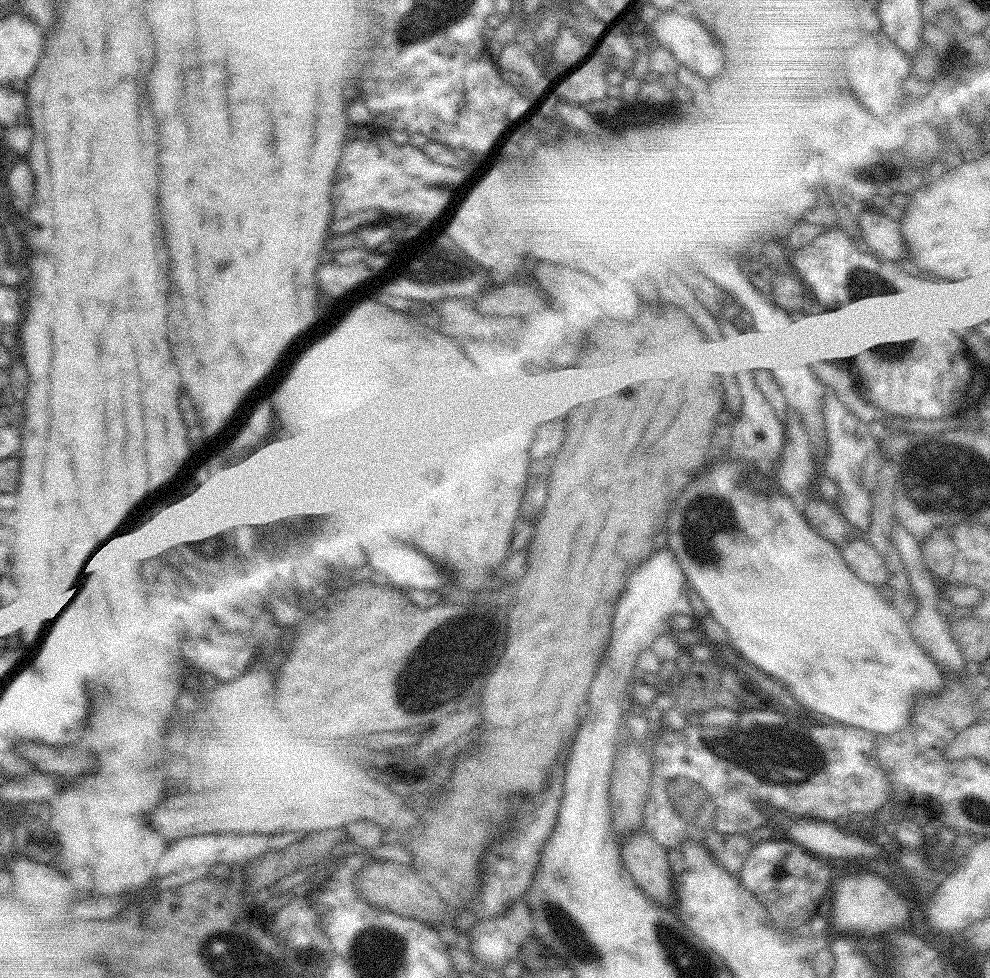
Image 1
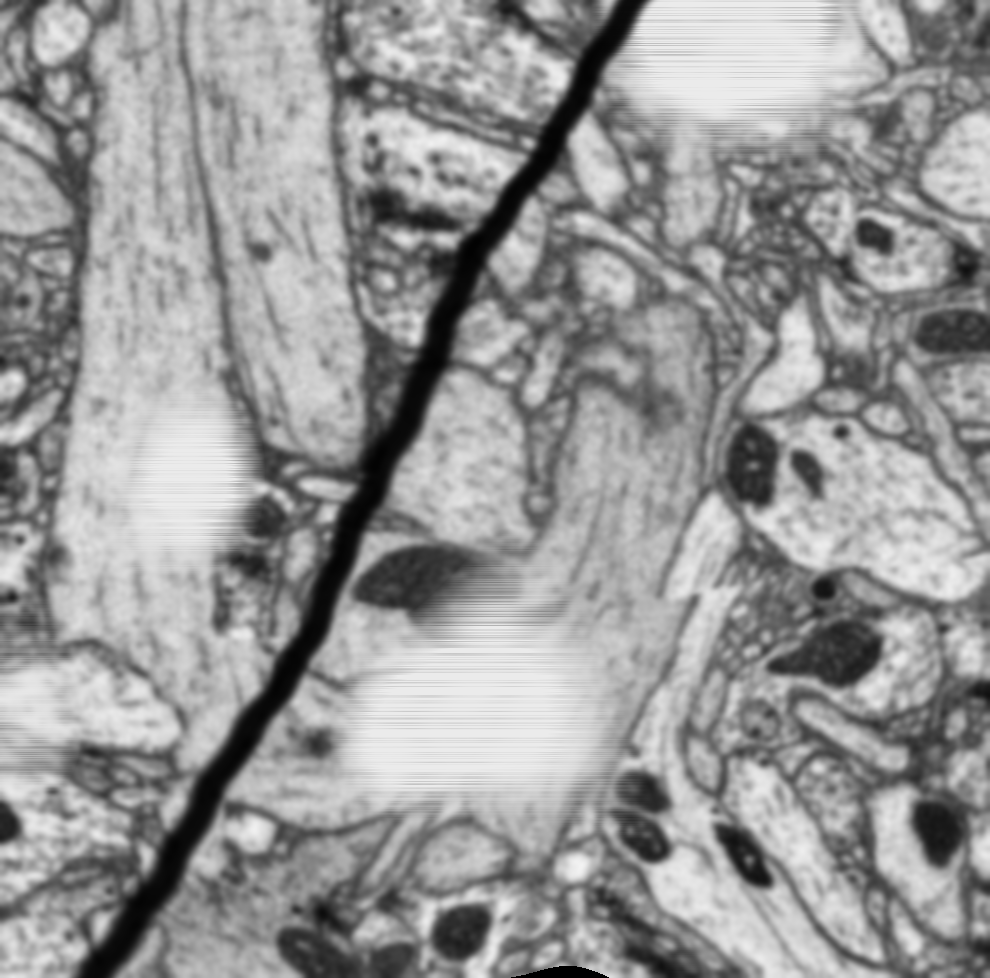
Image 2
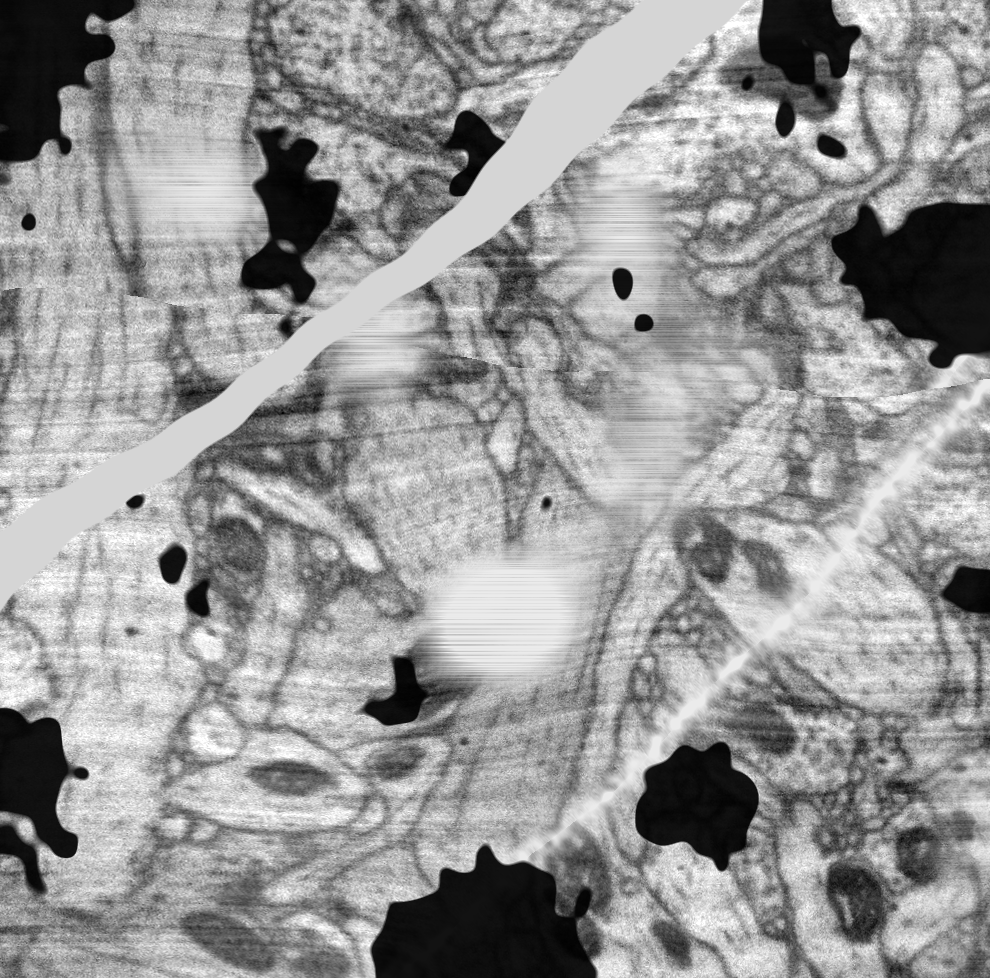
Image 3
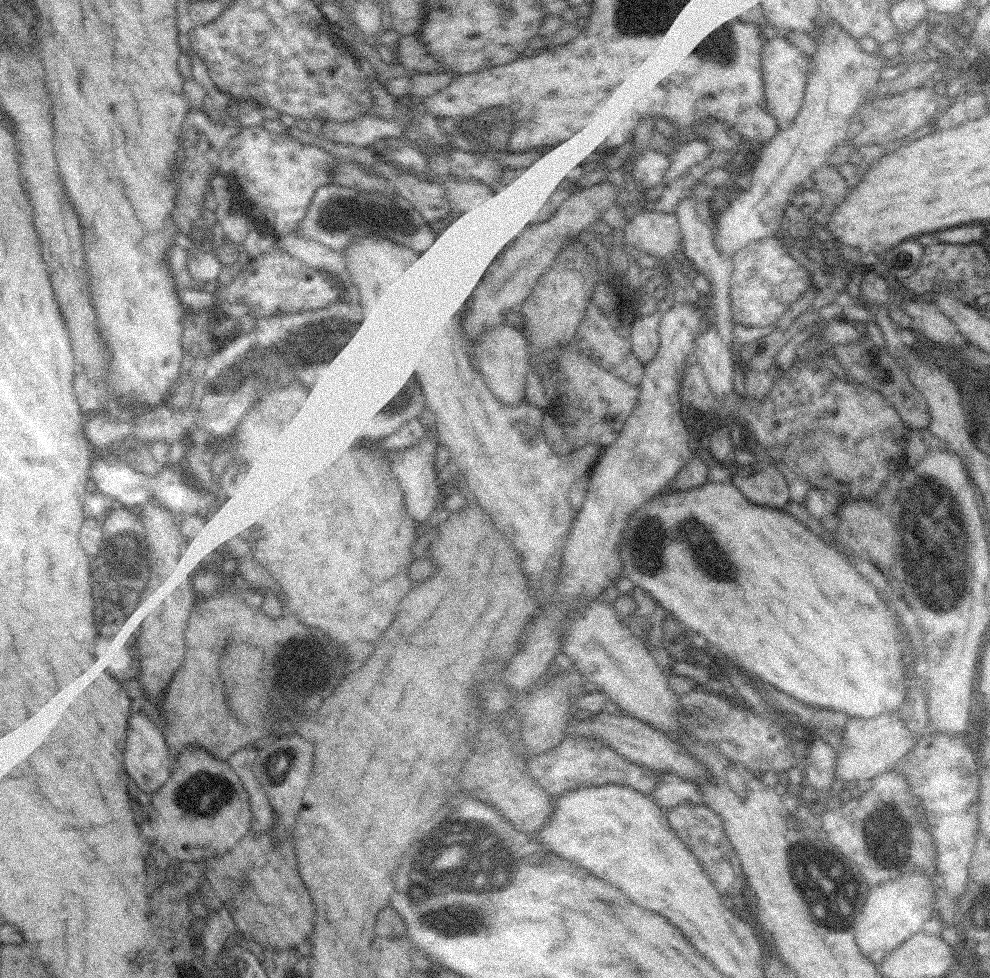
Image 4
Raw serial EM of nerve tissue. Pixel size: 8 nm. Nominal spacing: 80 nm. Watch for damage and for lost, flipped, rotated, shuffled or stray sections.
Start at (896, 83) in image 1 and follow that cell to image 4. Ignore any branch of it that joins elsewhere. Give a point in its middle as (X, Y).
(784, 67)

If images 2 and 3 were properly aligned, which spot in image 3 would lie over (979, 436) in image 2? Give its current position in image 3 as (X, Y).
(953, 551)

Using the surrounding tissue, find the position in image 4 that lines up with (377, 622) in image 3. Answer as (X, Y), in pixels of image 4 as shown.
(250, 610)

